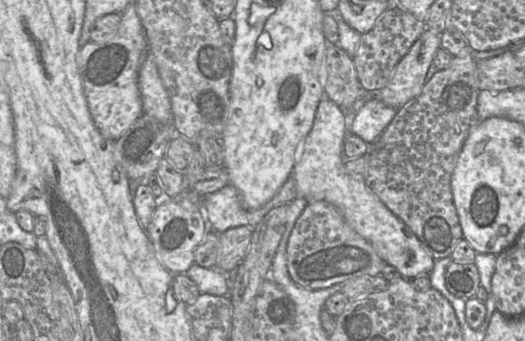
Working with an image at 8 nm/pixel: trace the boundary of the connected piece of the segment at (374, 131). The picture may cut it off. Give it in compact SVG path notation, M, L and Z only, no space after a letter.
M378 99L366 101L353 120L351 133L373 143L396 115L397 110Z

